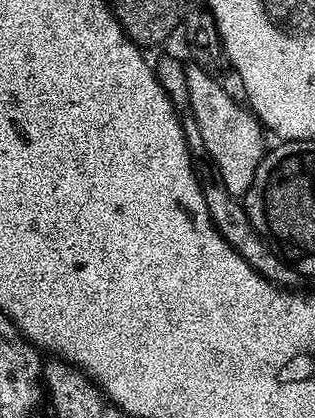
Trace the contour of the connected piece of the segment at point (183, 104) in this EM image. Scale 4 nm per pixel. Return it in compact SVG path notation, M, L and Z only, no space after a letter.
M161 57L158 61L155 61L155 72L159 83L163 87L163 91L167 91L167 95L175 107L177 118L181 121L185 142L190 153L194 156L193 169L197 172L197 177L201 180L203 199L207 203L207 212L209 212L209 217L213 221L213 226L219 231L219 235L223 235L225 242L236 253L243 255L243 259L247 263L251 263L251 267L256 273L263 275L275 285L282 287L296 286L295 283L299 280L297 270L264 237L257 234L255 227L251 223L251 219L247 215L244 204L227 191L227 187L223 183L223 179L219 175L215 163L208 156L207 143L203 143L203 135L200 134L199 127L192 117L191 97L187 95L186 62L181 62L177 57Z

